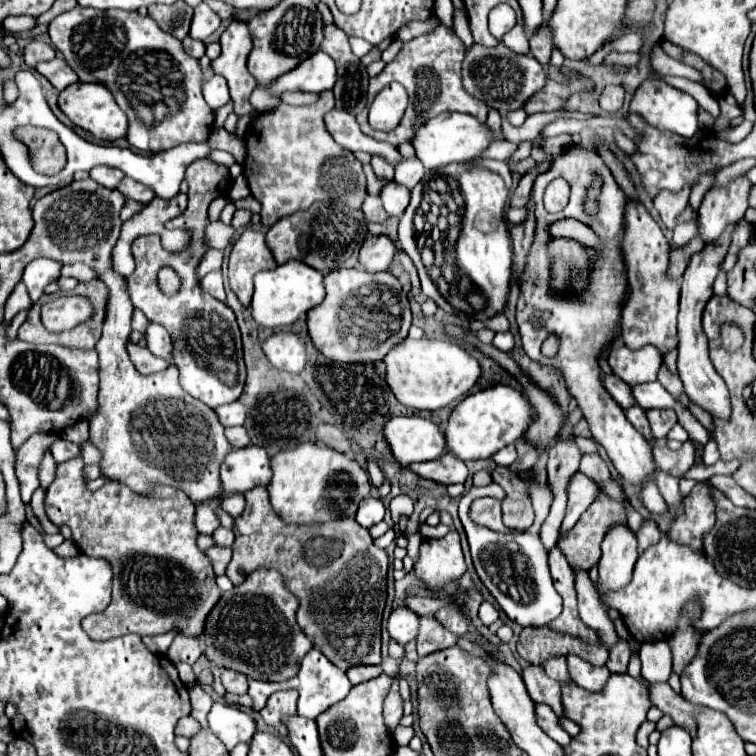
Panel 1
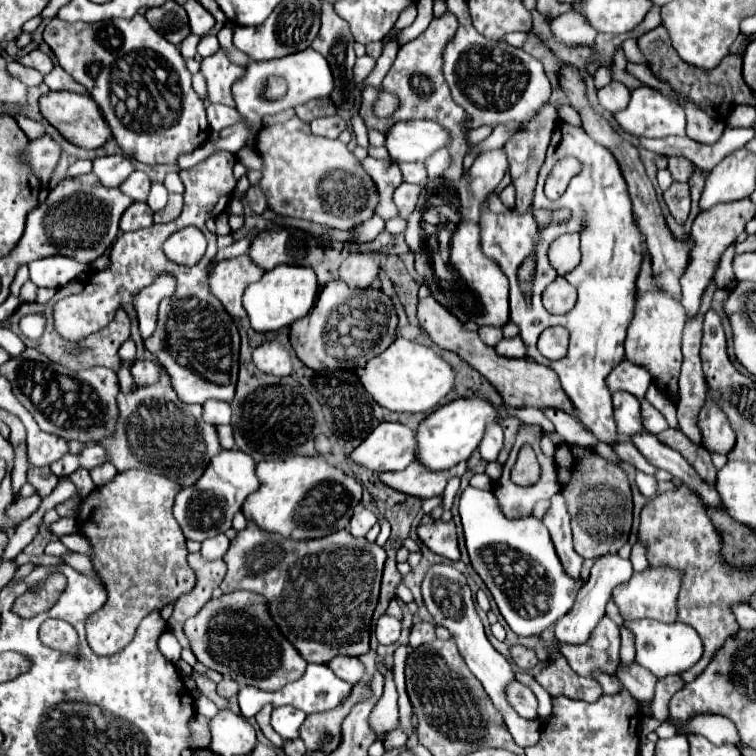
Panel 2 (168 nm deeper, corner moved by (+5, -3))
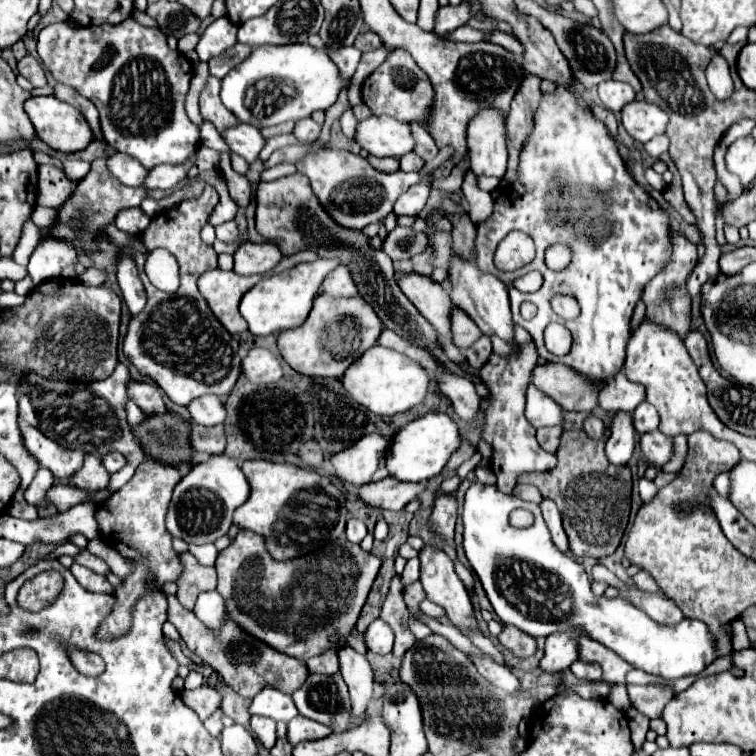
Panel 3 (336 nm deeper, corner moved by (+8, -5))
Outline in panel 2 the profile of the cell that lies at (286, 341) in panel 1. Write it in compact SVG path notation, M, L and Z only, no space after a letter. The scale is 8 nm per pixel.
M267 341L253 349L253 363L259 371L269 375L289 375L291 355L279 341Z

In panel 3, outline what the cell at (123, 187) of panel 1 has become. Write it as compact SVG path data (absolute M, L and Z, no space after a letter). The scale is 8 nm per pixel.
M192 155L184 167L168 167L168 165L156 165L154 169L150 169L146 181L144 181L144 187L146 189L172 189L172 187L178 187L184 179L186 179L186 173L188 169L192 167L196 155Z

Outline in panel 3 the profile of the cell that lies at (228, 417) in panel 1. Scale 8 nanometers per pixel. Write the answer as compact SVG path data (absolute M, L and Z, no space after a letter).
M204 395L188 405L188 413L198 425L218 425L226 419L226 407L220 397Z

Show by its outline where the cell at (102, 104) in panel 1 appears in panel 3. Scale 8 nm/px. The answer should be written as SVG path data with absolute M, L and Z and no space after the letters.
M50 95L50 97L30 97L28 103L24 103L24 109L28 111L28 117L34 123L34 129L38 133L38 137L48 147L52 147L54 151L76 153L76 151L86 149L94 141L94 133L92 133L88 121L84 119L84 115L74 105L70 105L66 101L60 101L54 95Z

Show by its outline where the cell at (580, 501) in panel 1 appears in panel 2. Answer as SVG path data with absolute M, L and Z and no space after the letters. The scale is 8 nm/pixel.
M557 493L555 497L551 497L551 507L549 511L545 513L543 517L543 523L545 527L549 529L549 535L555 543L555 549L557 549L557 555L565 567L565 571L573 577L577 577L581 573L581 563L583 563L583 557L579 557L573 549L573 543L571 543L571 525L569 525L569 513L567 513L567 507L565 507L565 501L563 497Z

